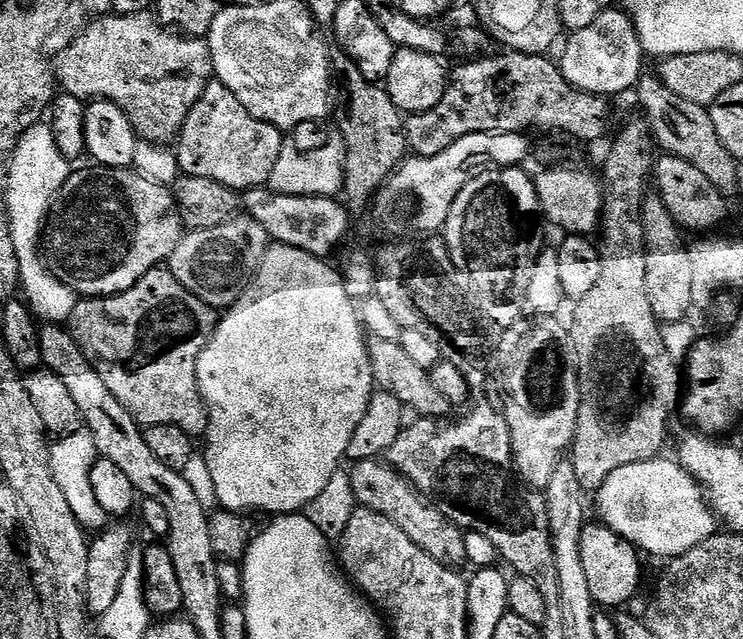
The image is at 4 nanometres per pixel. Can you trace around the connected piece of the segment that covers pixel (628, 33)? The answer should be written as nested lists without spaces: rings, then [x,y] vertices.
[[[605,10],[593,24],[567,37],[568,45],[558,59],[558,67],[564,80],[580,92],[613,98],[630,91],[632,87],[635,89],[641,83],[640,71],[646,61],[645,50],[640,45],[631,16],[627,11],[616,11]]]

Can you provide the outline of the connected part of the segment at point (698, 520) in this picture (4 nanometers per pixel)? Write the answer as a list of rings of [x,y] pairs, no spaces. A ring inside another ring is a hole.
[[[659,456],[646,462],[631,463],[614,470],[606,482],[595,493],[597,519],[614,530],[616,534],[645,555],[650,554],[661,560],[676,559],[688,553],[694,546],[702,541],[711,539],[717,533],[717,517],[706,501],[703,489],[695,479],[677,461],[670,461],[666,456]]]

